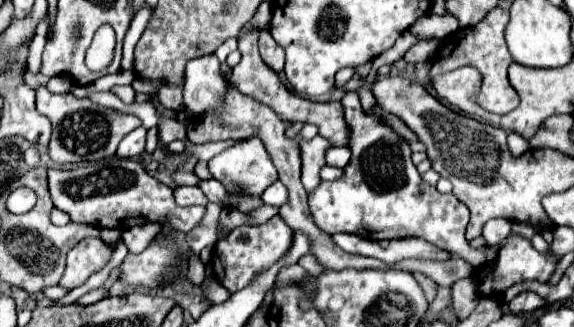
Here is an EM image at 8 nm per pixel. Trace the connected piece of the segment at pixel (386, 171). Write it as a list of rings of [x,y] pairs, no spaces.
[[[347,92],[341,102],[345,108],[345,122],[349,124],[347,146],[353,156],[339,180],[321,182],[319,188],[309,194],[315,224],[329,234],[347,232],[375,242],[417,236],[439,248],[455,250],[461,258],[481,266],[485,256],[465,240],[469,222],[467,206],[453,194],[439,194],[437,188],[421,180],[421,174],[411,162],[409,142],[393,134],[393,128],[389,128],[385,120],[365,114],[357,92]]]

